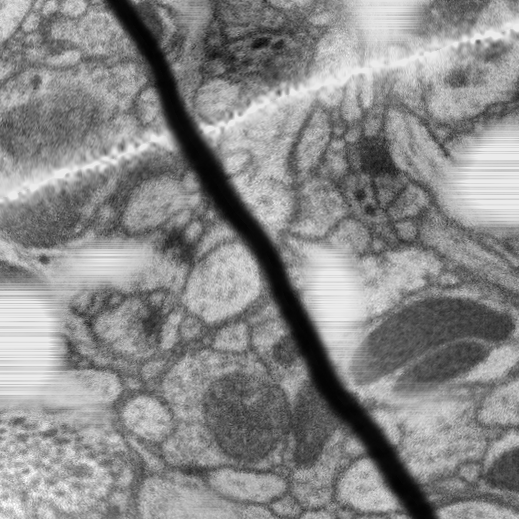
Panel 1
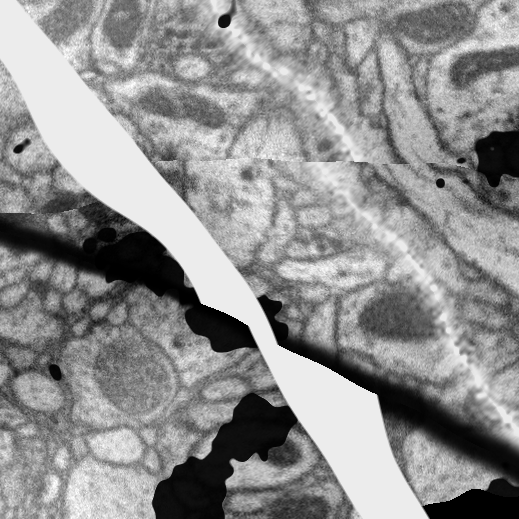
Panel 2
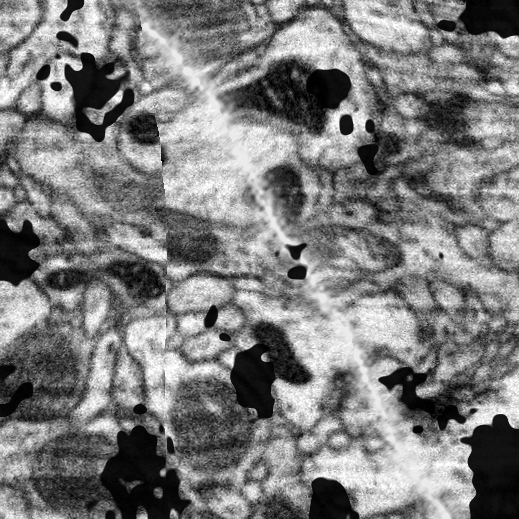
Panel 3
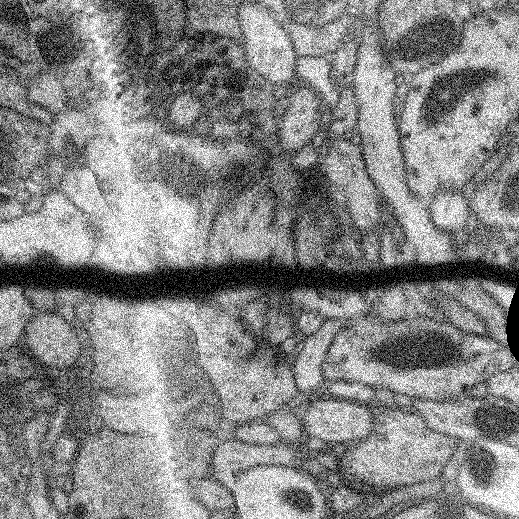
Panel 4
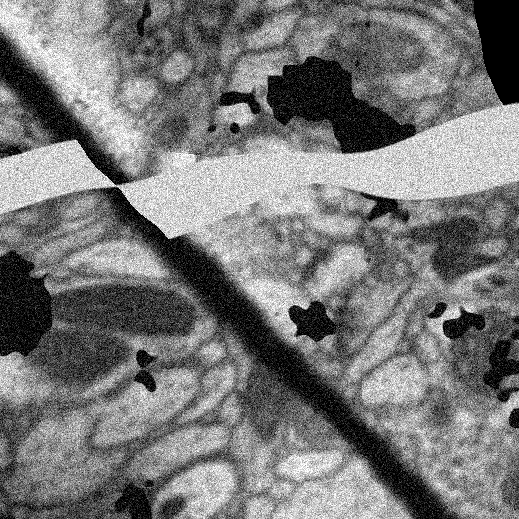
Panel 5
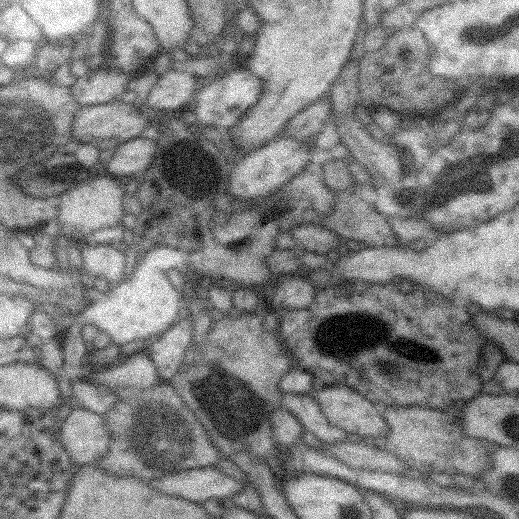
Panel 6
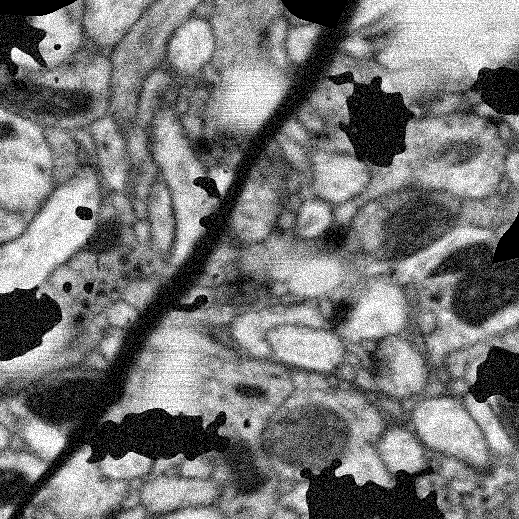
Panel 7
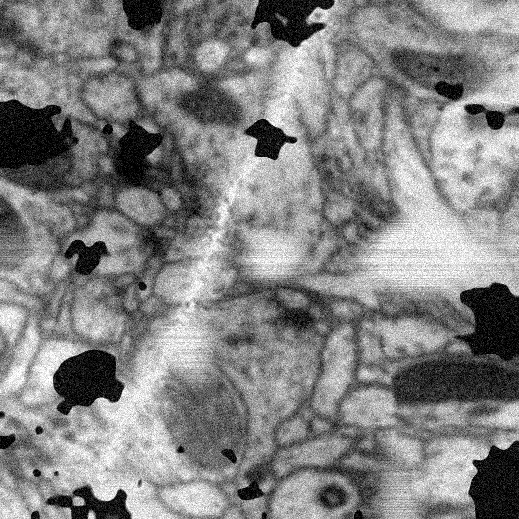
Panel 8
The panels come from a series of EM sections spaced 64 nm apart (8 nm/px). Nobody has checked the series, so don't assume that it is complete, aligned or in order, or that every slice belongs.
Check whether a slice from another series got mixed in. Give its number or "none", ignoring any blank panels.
3

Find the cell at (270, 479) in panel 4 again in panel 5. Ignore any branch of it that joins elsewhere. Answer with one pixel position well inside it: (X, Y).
(199, 493)

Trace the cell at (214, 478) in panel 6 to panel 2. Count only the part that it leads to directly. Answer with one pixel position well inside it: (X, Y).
(123, 446)

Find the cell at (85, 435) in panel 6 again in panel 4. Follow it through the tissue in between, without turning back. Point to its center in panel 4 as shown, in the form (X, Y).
(51, 338)

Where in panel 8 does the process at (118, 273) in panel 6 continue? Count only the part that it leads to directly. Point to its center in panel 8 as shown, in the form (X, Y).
(113, 247)

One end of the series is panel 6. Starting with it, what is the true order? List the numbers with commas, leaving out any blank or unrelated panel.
6, 5, 1, 7, 8, 2, 4

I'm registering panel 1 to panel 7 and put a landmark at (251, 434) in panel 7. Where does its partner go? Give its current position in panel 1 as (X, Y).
(300, 398)

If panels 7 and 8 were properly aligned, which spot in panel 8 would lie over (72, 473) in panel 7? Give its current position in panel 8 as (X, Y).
(465, 458)

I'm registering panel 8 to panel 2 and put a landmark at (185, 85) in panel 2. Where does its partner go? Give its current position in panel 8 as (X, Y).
(206, 75)

